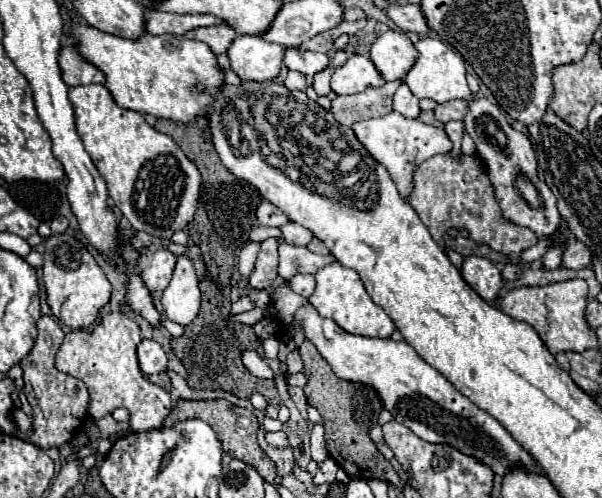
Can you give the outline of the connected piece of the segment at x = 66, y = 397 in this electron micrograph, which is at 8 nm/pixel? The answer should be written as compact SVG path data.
M42 316L38 320L38 338L32 352L20 362L24 370L24 394L32 406L32 436L28 442L36 444L42 450L62 448L72 440L84 421L88 418L88 390L86 384L78 378L62 374L54 362L56 354L62 346L64 332L50 316Z

